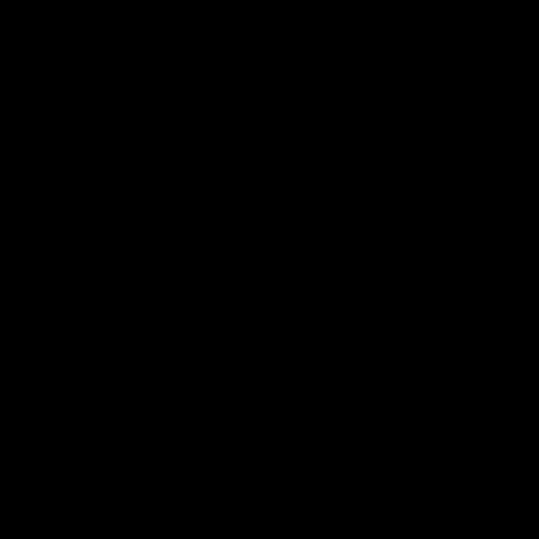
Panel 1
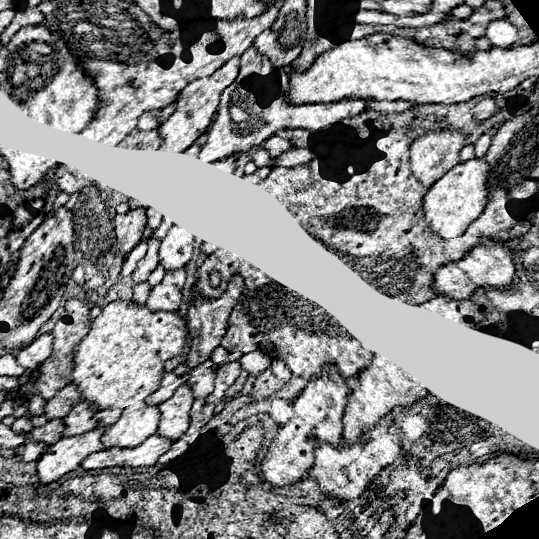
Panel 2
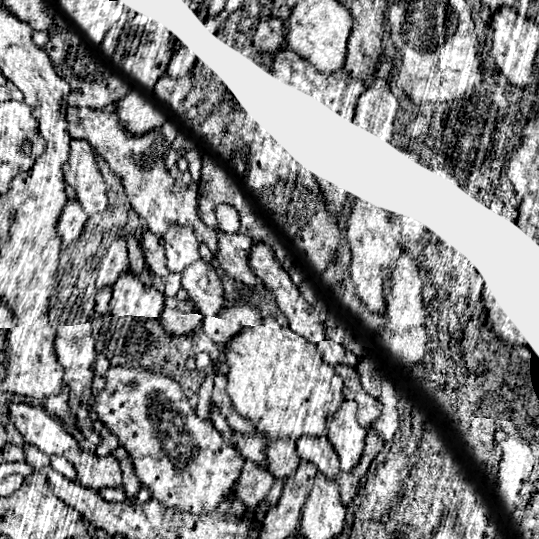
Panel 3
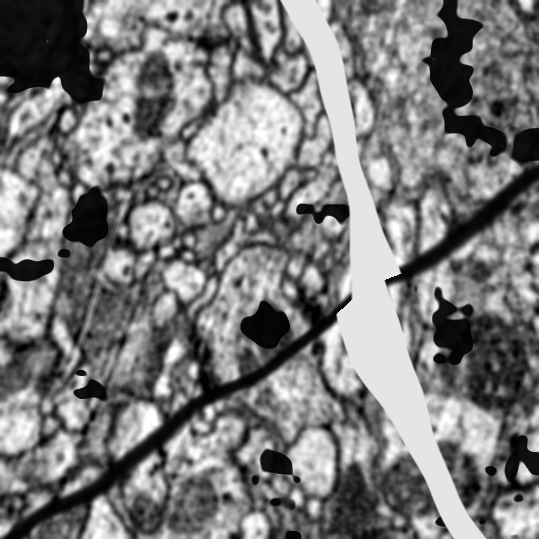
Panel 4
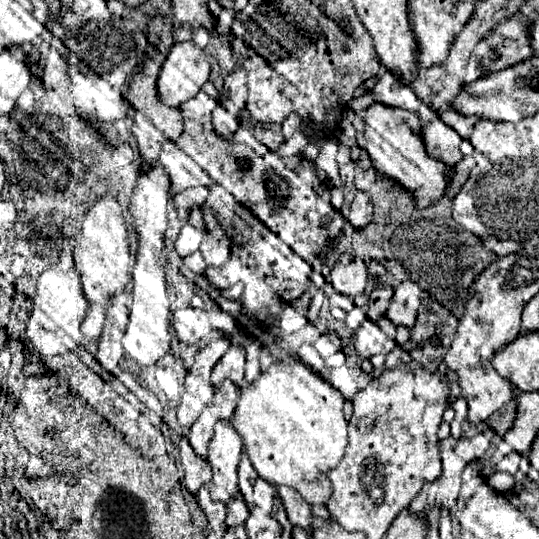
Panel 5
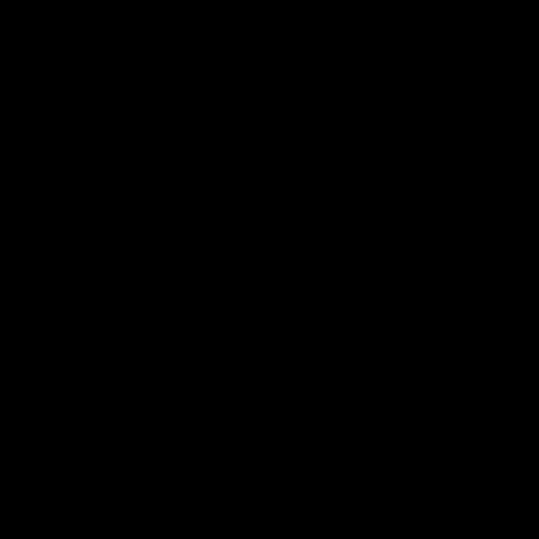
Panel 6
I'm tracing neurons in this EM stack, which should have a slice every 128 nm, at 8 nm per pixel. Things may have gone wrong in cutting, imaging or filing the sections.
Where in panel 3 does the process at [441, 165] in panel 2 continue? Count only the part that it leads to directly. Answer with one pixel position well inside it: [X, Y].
[269, 35]

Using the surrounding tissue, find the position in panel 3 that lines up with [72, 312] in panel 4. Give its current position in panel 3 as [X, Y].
[64, 249]

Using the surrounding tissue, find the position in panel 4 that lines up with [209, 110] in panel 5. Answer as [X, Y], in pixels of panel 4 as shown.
[285, 411]

